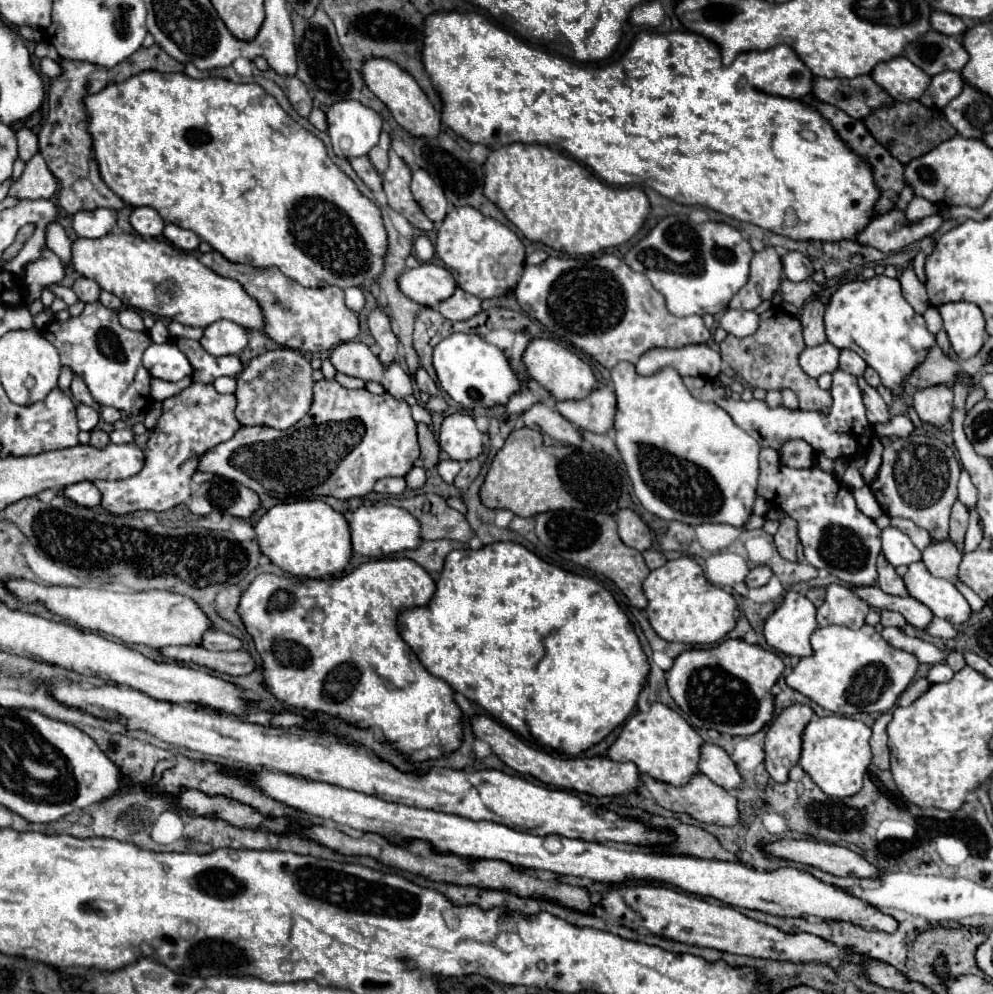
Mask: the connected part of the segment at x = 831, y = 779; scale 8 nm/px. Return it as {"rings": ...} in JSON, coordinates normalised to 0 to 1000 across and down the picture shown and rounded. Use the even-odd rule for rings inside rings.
{"rings":[[[818,721],[810,735],[810,749],[806,760],[808,774],[818,786],[836,802],[858,802],[868,794],[868,784],[878,768],[878,756],[874,749],[878,735],[868,725],[858,721]]]}

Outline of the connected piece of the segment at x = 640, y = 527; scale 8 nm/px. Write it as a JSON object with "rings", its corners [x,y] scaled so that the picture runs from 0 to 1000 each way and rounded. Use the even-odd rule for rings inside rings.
{"rings":[[[624,512],[620,516],[620,526],[622,526],[622,538],[632,550],[642,554],[655,552],[657,536],[653,528],[636,512]]]}

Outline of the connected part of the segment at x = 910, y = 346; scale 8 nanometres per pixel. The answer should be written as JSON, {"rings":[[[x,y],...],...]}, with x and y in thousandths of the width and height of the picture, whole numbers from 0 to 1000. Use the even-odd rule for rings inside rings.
{"rings":[[[882,277],[878,283],[850,285],[836,301],[832,317],[834,343],[844,351],[862,353],[888,381],[898,397],[910,395],[910,385],[924,367],[928,367],[943,339],[933,331],[933,323],[910,301],[906,283]]]}

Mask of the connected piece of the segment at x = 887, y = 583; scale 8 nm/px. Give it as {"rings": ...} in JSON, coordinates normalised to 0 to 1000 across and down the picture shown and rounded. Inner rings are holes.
{"rings":[[[886,556],[884,558],[884,591],[894,597],[894,599],[904,599],[904,601],[914,601],[914,593],[908,585],[908,580],[900,574],[900,568],[892,564],[892,560]]]}

